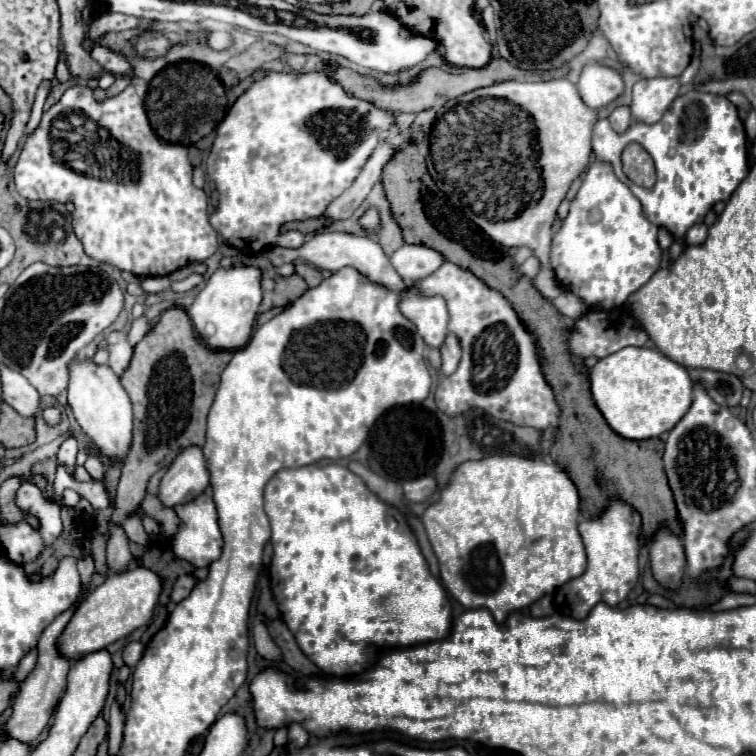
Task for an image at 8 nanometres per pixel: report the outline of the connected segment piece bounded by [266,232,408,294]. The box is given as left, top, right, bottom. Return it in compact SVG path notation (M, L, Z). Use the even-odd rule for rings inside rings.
M320 232L316 234L312 240L308 240L304 246L300 246L298 250L288 250L288 248L270 248L266 250L266 256L270 258L270 262L278 268L284 262L294 262L294 260L304 260L304 262L312 262L312 266L316 266L318 270L328 270L328 272L338 272L340 268L352 266L356 268L362 276L366 276L370 282L380 284L396 294L404 294L408 290L408 282L402 280L398 276L398 272L392 268L388 256L384 254L384 250L380 248L378 242L374 242L368 236L354 236L354 234L342 234L342 232Z

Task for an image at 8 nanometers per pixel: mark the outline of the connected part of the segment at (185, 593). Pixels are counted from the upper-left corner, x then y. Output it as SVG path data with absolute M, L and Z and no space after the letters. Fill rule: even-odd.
M184 574L184 576L178 576L176 582L174 582L174 588L172 588L172 600L174 602L180 602L184 598L190 596L192 588L198 584L198 580L192 576L192 574Z

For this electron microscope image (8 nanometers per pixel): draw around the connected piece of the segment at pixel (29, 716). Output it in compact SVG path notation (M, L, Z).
M72 604L68 610L64 610L60 616L56 616L56 620L42 632L40 642L38 642L38 662L36 662L34 670L30 672L30 676L26 678L26 682L22 684L20 694L16 698L16 704L14 704L14 712L12 712L10 720L4 724L4 730L22 742L32 742L34 738L40 736L40 732L48 726L50 716L54 714L54 708L58 706L60 696L66 688L70 660L60 652L58 638L64 632L64 628L68 626L74 612L76 612L76 606Z

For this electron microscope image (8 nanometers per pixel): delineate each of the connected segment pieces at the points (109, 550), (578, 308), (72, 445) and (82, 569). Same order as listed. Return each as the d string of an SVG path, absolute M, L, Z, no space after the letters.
M108 524L108 544L106 544L106 560L112 572L122 572L128 568L132 554L128 550L128 536L124 534L120 524Z
M562 292L562 294L554 300L554 308L556 308L560 314L564 314L564 316L568 316L568 318L572 318L572 320L580 318L580 316L588 310L588 306L586 306L578 296L574 296L572 292Z
M68 438L60 450L58 450L58 464L64 466L64 470L74 478L74 468L76 468L76 454L78 454L78 444L76 438Z
M82 556L78 560L78 572L80 572L82 586L88 586L90 580L92 580L92 574L94 574L94 560L92 560L92 556Z

